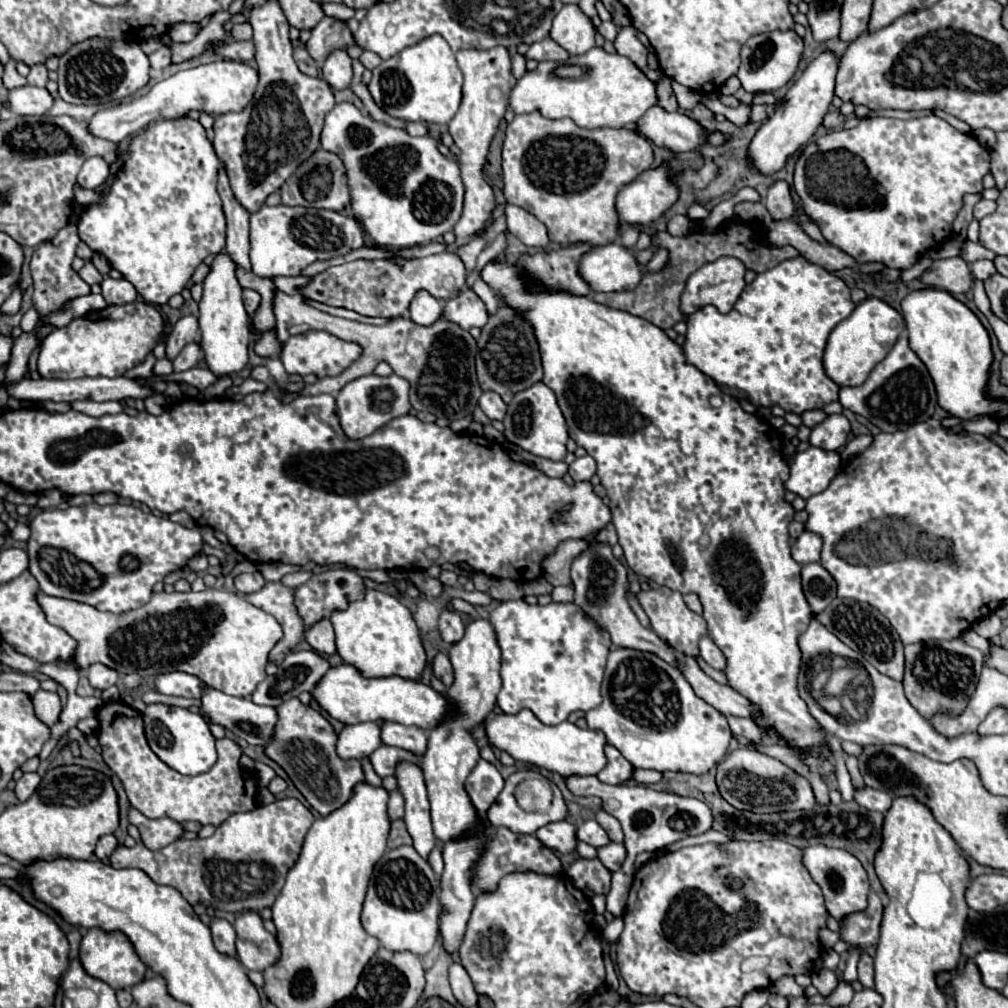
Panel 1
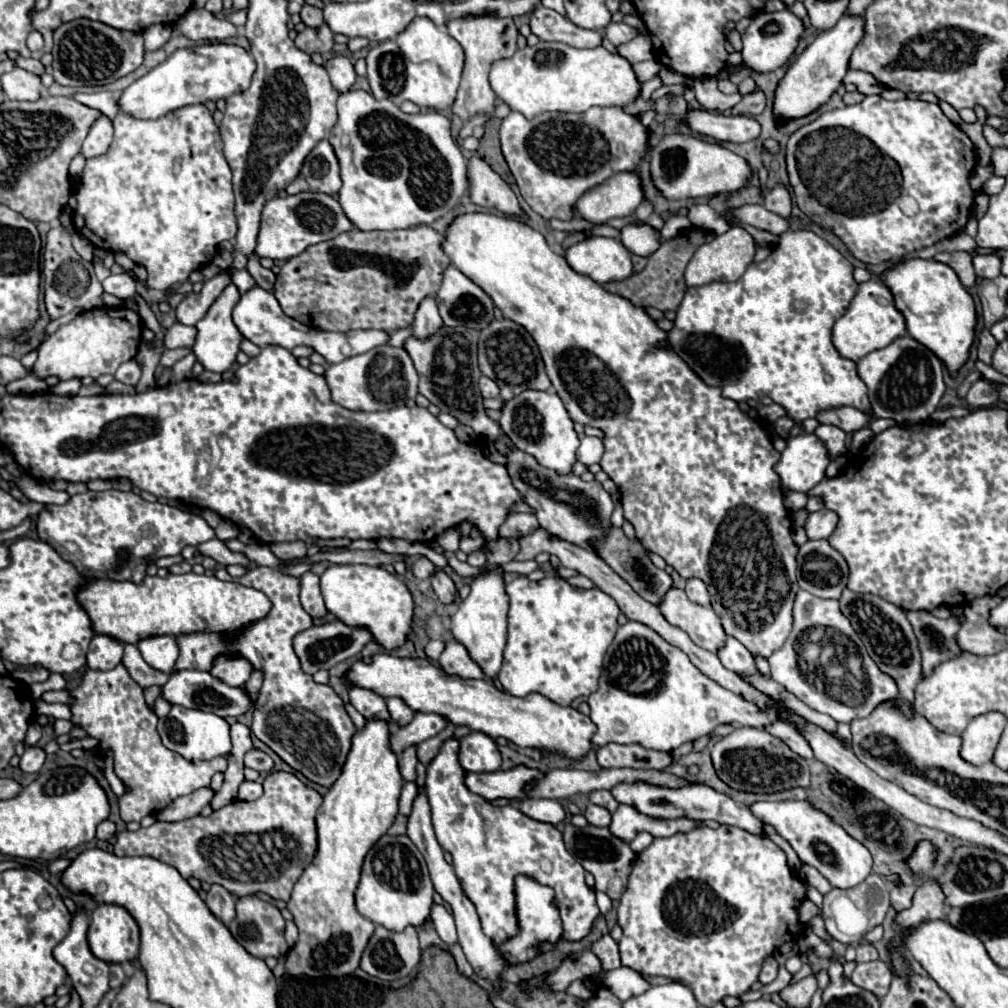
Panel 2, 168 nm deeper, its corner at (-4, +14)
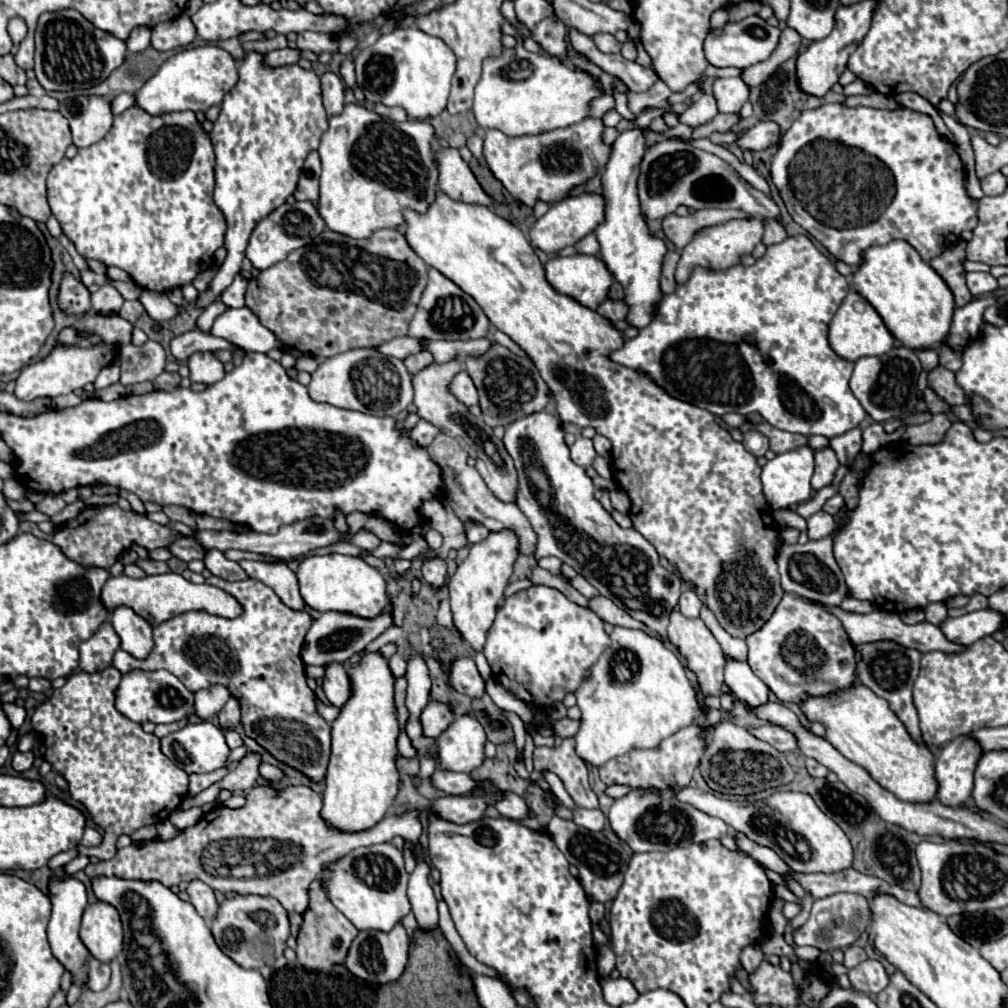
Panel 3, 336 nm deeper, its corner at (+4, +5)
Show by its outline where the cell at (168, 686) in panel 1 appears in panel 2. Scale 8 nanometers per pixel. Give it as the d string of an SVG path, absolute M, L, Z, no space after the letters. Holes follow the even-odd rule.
M148 636L136 642L142 658L162 672L170 672L174 660L178 658L178 646L174 644L172 636Z

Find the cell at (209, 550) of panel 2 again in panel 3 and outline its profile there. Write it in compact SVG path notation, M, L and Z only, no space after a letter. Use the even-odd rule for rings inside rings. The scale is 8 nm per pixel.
M184 537L184 539L178 539L176 543L172 543L170 551L174 557L178 557L182 561L194 561L194 559L206 557L206 549L200 547L198 543L194 543L190 537Z

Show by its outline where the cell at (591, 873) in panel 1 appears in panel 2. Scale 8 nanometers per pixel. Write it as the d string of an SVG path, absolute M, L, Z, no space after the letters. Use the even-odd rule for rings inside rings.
M566 822L564 826L564 842L566 842L566 850L584 866L584 870L592 872L592 876L596 878L594 890L600 890L608 894L612 900L618 900L628 884L630 868L636 860L636 854L630 850L630 846L624 840L610 834L608 828L598 828L592 824L588 824L586 828L576 828L570 822Z

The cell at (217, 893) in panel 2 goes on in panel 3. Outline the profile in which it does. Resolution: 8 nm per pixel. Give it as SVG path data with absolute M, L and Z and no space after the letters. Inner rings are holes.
M196 879L196 881L190 881L188 895L190 895L190 903L194 905L200 917L204 917L206 921L212 921L216 917L218 901L214 895L214 889L210 889L206 883Z

